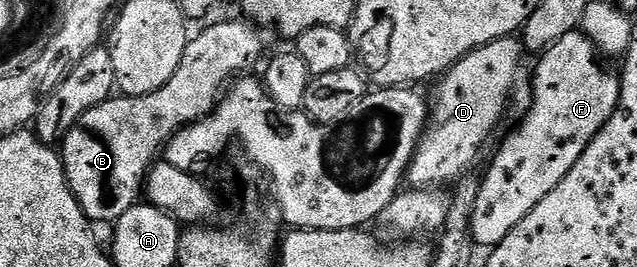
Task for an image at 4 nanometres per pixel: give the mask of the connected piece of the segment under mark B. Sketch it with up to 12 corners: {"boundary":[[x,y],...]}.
{"boundary":[[217,22],[163,88],[91,108],[60,143],[94,224],[142,201],[182,126],[261,58],[262,31]]}

